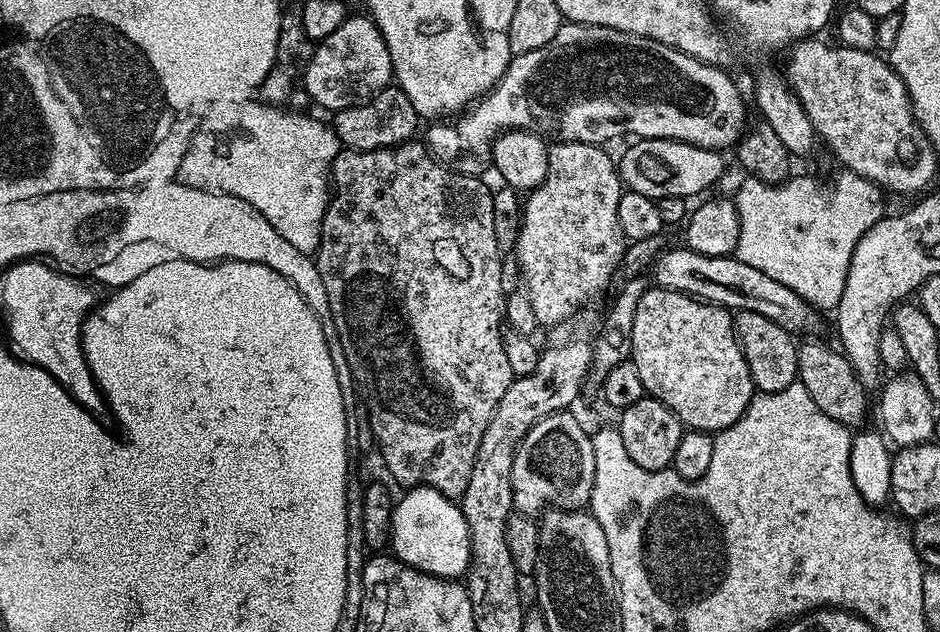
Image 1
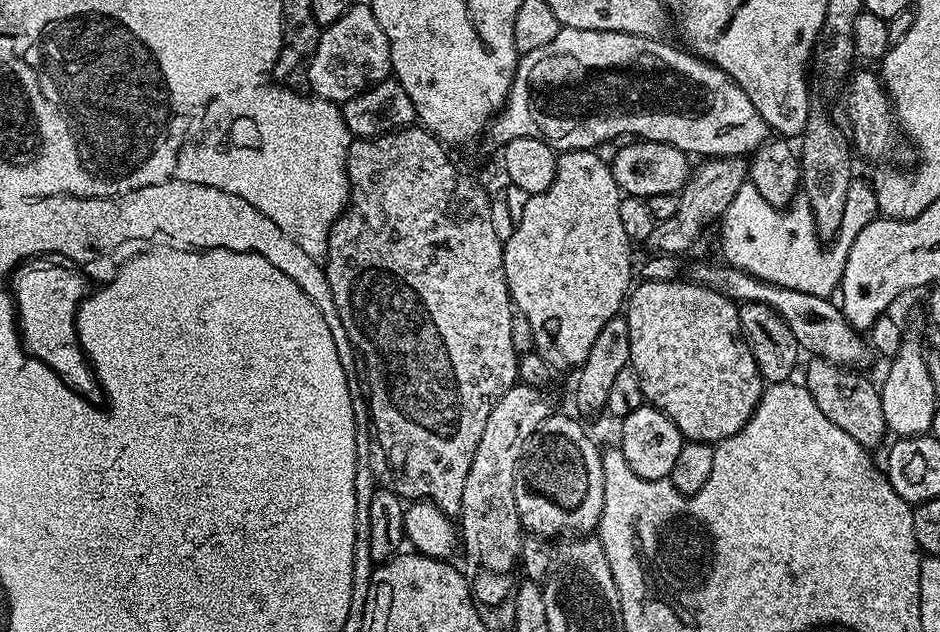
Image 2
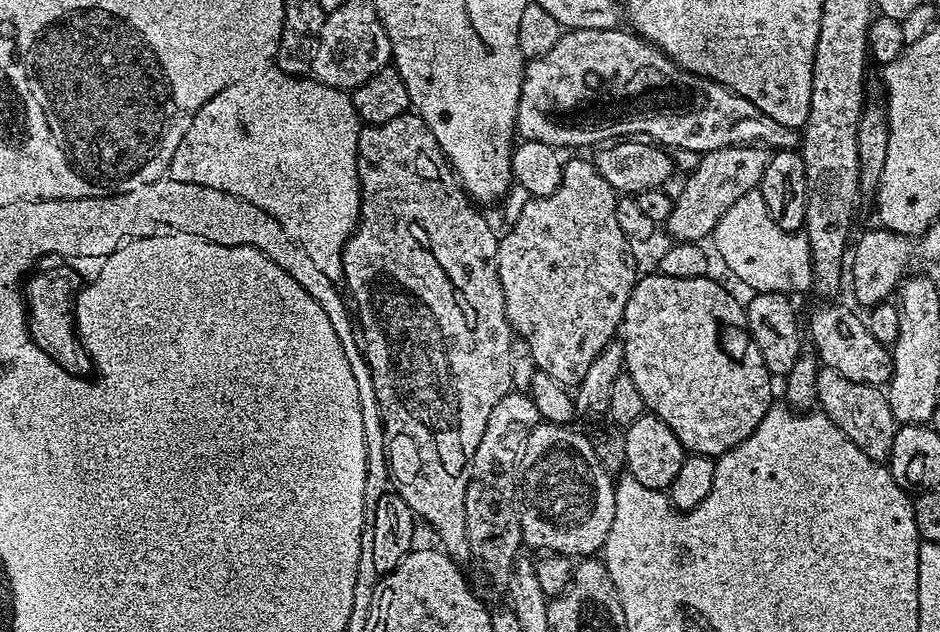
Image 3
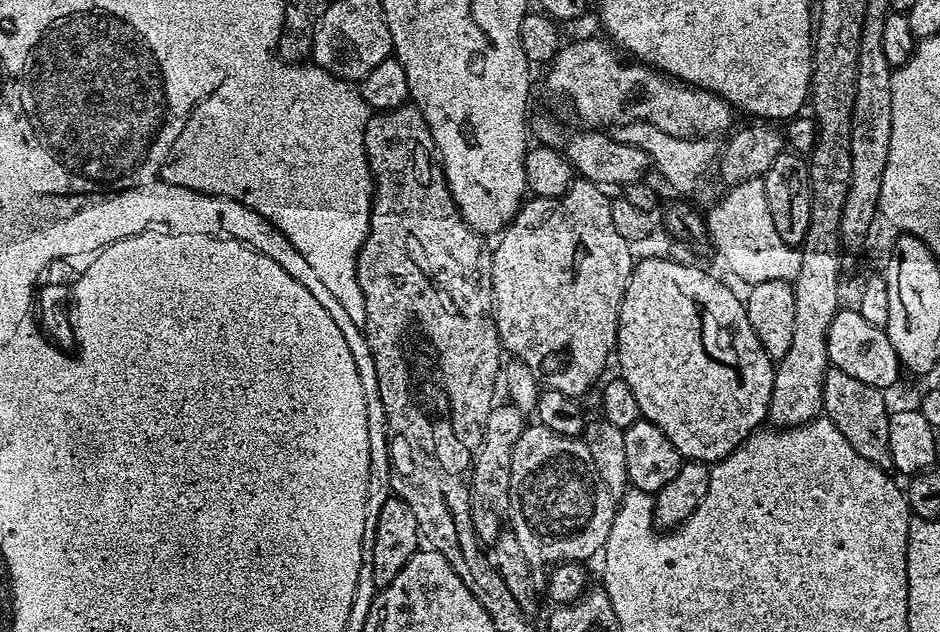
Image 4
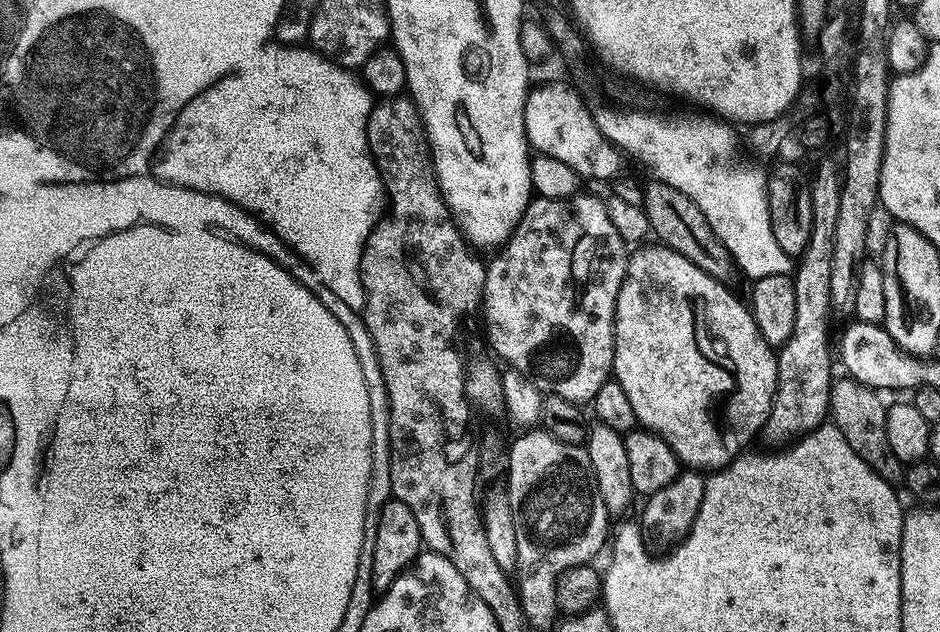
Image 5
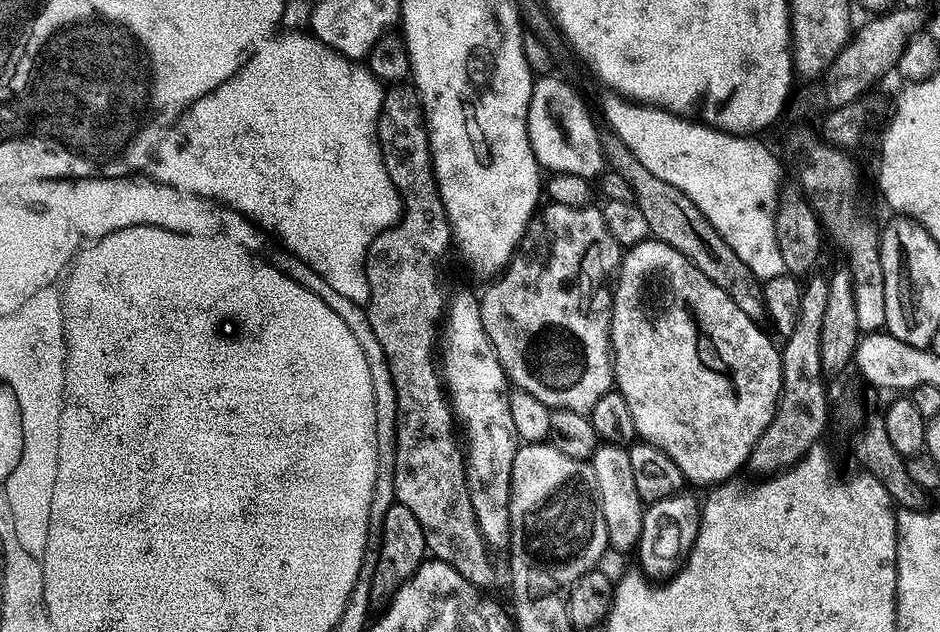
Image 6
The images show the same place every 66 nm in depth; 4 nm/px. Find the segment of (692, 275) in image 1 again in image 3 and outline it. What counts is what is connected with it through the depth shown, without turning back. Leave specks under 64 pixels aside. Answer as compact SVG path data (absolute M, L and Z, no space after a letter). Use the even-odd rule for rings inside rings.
M824 302L821 308L816 308L808 316L808 324L806 320L806 336L812 339L815 355L818 357L819 363L830 370L838 370L838 374L850 378L850 382L866 382L867 384L875 384L877 386L887 385L892 379L892 353L889 345L878 342L878 338L874 338L874 334L870 334L867 323L863 319L860 320L848 308L839 308L836 304L828 304L832 302Z

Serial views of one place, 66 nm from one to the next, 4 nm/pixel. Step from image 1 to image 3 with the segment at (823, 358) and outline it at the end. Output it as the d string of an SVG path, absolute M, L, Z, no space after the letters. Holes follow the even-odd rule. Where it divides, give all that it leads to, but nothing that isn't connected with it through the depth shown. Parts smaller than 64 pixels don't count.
M821 367L816 383L816 404L819 411L828 416L830 422L834 422L834 426L838 426L838 430L842 430L842 434L862 450L862 454L866 454L866 458L880 460L892 453L898 425L883 387L850 382L850 378L838 374L838 370Z

